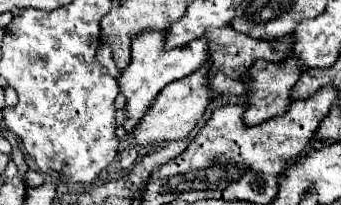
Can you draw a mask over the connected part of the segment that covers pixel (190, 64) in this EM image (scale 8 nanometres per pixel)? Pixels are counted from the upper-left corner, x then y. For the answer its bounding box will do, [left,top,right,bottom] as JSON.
[117,31,207,119]

